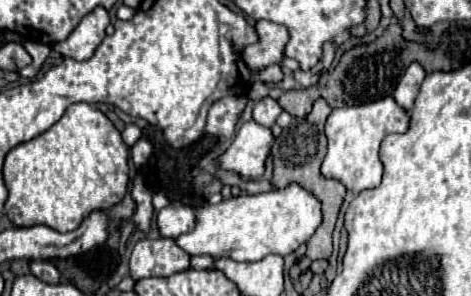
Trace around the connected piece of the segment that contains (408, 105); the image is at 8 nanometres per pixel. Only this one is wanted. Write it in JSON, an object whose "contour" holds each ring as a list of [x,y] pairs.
{"contour":[[[413,62],[413,64],[407,68],[405,76],[401,78],[399,86],[397,86],[395,92],[393,92],[395,102],[397,102],[403,110],[409,112],[409,110],[413,108],[413,102],[415,102],[415,98],[417,98],[417,92],[419,92],[419,86],[421,86],[423,78],[425,78],[425,70],[423,70],[417,62]]]}

